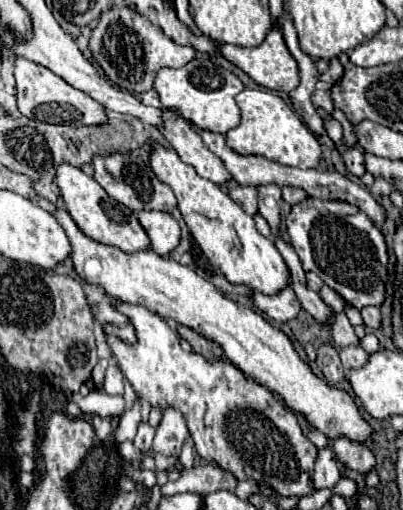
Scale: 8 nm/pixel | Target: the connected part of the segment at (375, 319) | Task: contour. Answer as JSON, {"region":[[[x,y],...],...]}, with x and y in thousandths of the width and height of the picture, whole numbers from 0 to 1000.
{"region":[[[911,602],[911,606],[896,606],[896,622],[906,629],[911,641],[926,641],[926,645],[940,645],[945,641],[945,618],[940,618],[940,602]]]}

